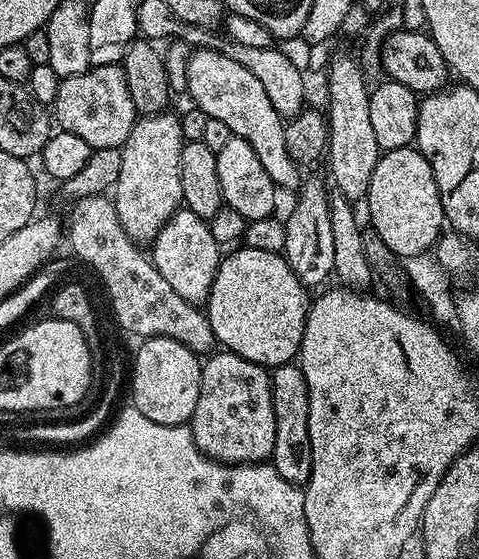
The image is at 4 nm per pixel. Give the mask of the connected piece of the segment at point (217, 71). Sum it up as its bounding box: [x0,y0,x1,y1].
[184,48,302,191]

